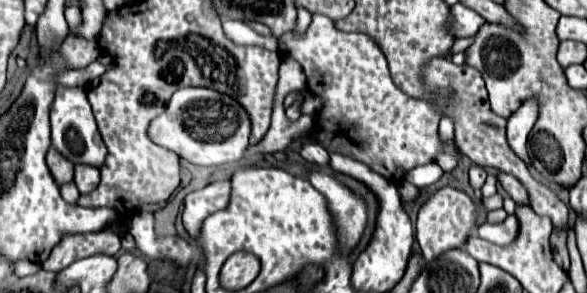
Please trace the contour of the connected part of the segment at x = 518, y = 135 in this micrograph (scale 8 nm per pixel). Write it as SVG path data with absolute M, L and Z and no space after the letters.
M528 98L510 118L508 118L508 144L510 148L524 160L528 160L528 152L526 152L526 140L530 130L534 128L536 120L540 114L540 104L536 98Z

